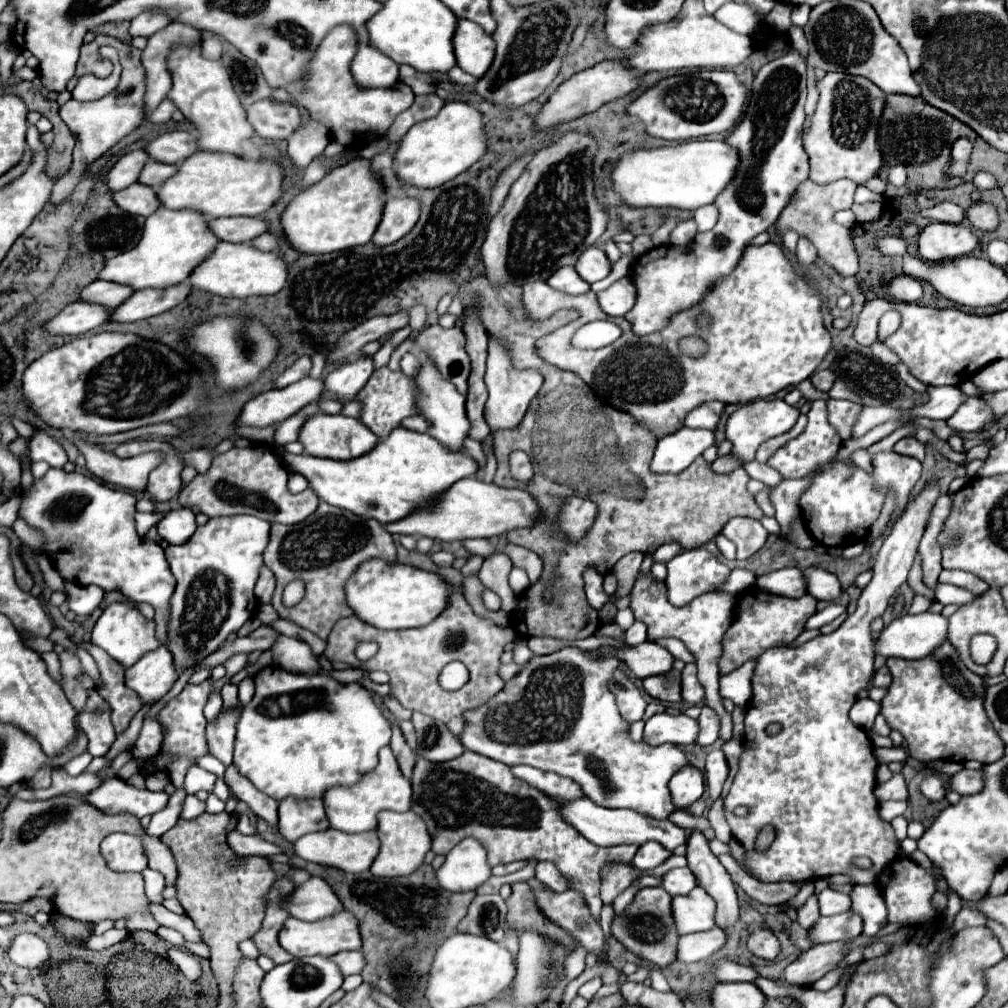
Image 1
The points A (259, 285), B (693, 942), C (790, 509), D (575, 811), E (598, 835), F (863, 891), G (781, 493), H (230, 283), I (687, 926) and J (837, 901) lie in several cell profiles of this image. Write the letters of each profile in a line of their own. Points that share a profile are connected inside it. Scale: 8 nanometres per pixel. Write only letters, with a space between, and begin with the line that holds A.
A H
B
C G
D E
F
I
J

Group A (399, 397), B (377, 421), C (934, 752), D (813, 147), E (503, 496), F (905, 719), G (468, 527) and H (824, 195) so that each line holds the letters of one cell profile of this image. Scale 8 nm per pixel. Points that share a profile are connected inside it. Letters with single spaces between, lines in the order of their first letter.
A B
C F
D
E G
H

